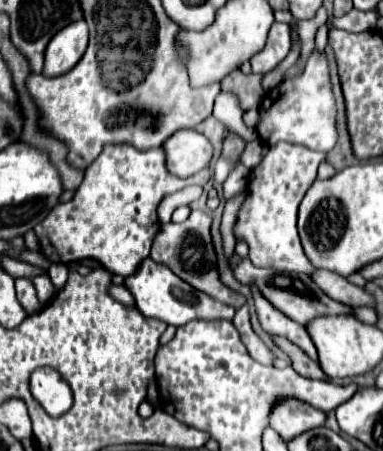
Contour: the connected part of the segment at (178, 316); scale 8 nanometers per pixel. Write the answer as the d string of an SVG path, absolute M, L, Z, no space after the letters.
M147 257L147 261L137 267L137 273L125 277L123 285L131 291L131 295L135 299L135 307L145 317L161 319L167 325L179 327L179 325L185 325L193 319L227 319L227 321L231 321L235 315L233 307L227 307L219 301L213 301L205 293L195 291L191 285L181 281L169 267L151 261L151 257Z

